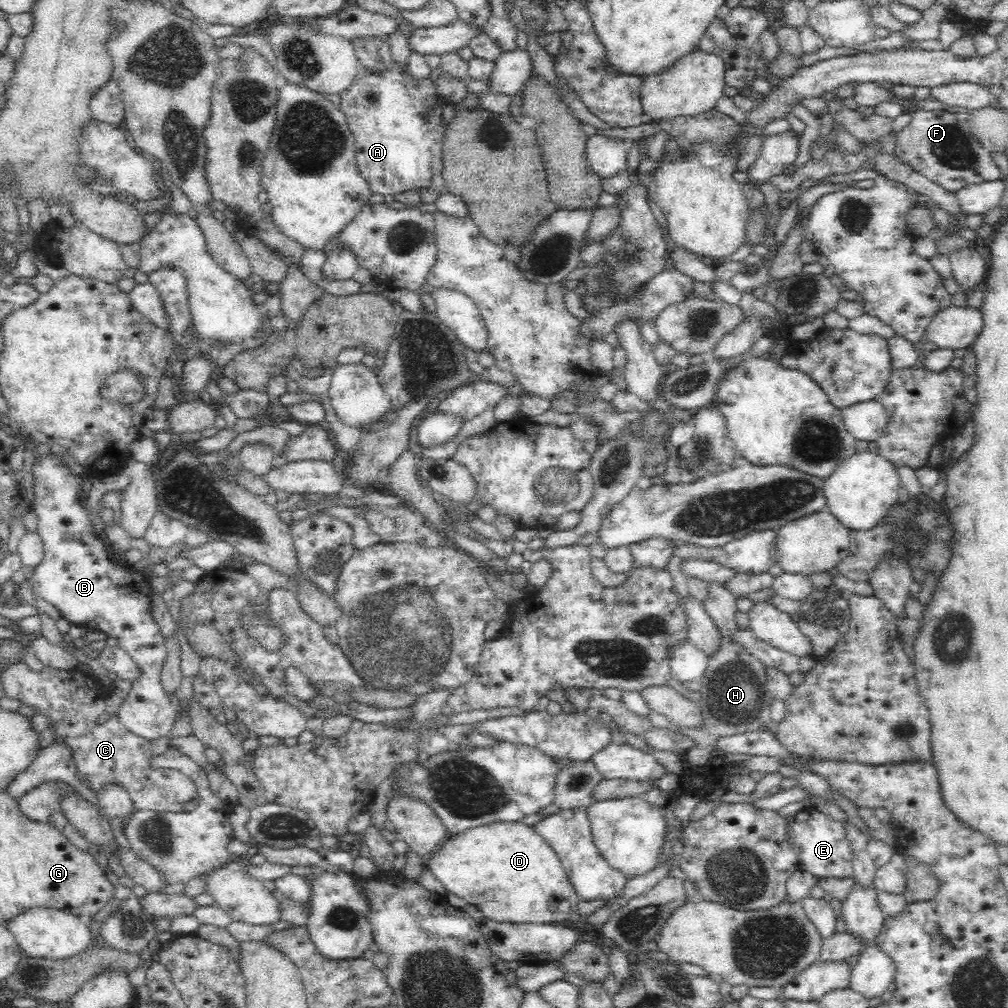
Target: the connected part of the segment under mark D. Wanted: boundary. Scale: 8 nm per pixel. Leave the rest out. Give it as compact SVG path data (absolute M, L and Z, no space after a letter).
M499 822L476 826L449 836L438 852L430 858L426 867L445 886L447 892L464 898L466 902L478 906L486 918L496 922L514 924L560 924L577 911L581 902L576 887L572 885L558 853L539 834L534 826L522 822Z

